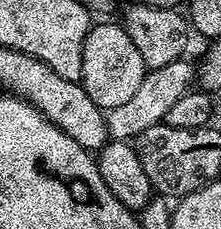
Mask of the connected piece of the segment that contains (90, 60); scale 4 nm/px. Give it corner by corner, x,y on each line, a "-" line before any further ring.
103,22
92,25
87,31
83,44
81,60
81,83
84,92
97,104
100,110
110,112
118,105
125,104
137,92
145,75
145,67
141,60
141,52
137,52
137,44
129,36
122,25
115,22

